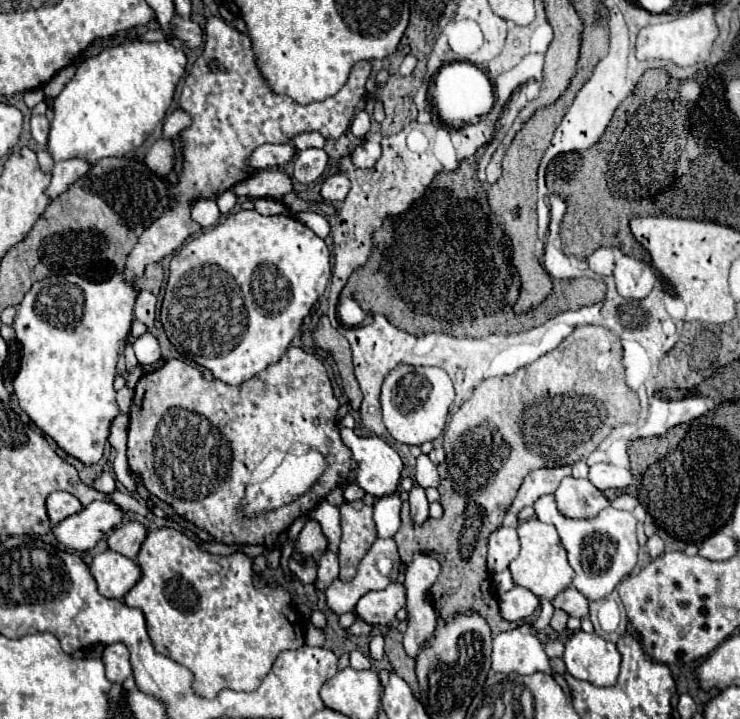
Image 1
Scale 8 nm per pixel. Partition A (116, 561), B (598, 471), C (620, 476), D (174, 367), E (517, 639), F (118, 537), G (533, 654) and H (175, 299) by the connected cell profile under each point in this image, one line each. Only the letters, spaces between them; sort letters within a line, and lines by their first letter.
A
B C
D
E G
F
H

